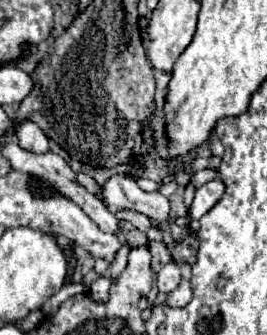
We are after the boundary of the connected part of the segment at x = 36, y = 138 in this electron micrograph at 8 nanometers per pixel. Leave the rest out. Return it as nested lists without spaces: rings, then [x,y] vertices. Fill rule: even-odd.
[[[23,120],[17,128],[17,136],[19,136],[19,144],[21,148],[35,152],[35,154],[43,154],[49,150],[49,140],[43,134],[43,130],[31,122],[31,120]]]

